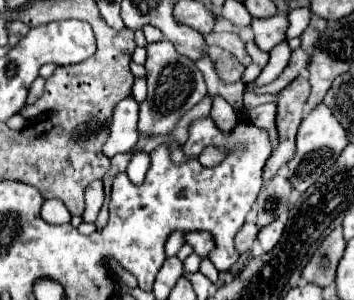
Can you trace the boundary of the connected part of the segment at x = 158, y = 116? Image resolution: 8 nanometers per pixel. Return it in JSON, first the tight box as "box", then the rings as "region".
{"box":[138,40,208,136],"region":[[[168,40],[148,44],[148,58],[144,68],[148,80],[148,96],[140,104],[138,132],[142,136],[170,136],[180,118],[208,94],[204,76],[196,64],[190,58],[180,56]]]}

